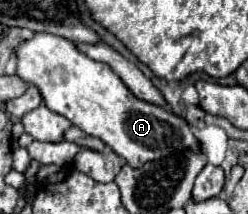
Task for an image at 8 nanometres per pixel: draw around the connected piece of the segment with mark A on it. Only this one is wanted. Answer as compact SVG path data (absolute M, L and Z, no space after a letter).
M35 33L33 39L21 43L17 59L17 75L41 91L47 109L65 115L87 135L101 139L133 169L141 169L147 161L167 157L167 151L175 151L175 147L201 153L201 143L191 133L189 123L183 117L137 99L109 65L79 53L73 41L59 35Z

